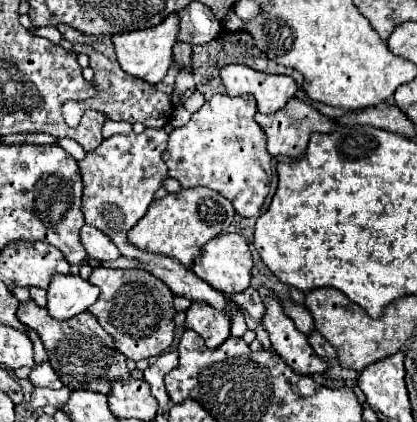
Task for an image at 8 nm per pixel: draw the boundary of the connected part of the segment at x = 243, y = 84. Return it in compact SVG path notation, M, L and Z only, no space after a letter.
M230 64L220 72L226 94L252 94L258 102L260 114L272 114L286 106L296 94L296 80L292 76L276 76L252 70L242 64Z

